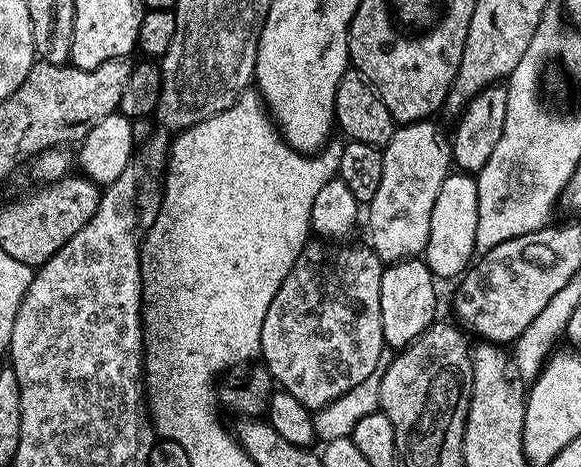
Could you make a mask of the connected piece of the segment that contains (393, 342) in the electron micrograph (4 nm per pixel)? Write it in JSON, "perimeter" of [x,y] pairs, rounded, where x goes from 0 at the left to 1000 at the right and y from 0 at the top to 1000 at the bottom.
{"perimeter":[[[728,552],[671,563],[657,585],[657,713],[670,745],[694,747],[742,700],[750,675],[752,600]]]}

